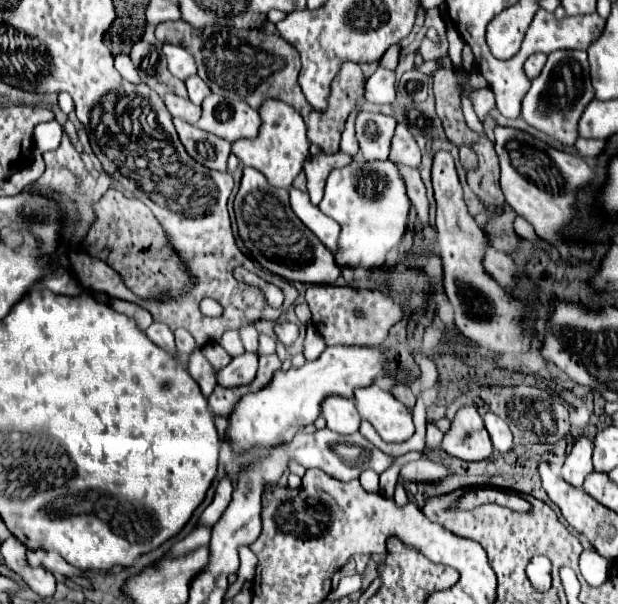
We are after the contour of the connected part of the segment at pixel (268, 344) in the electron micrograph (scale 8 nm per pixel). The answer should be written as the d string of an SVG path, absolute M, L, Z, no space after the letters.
M259 333L259 349L258 355L271 355L276 352L275 341L263 333Z

